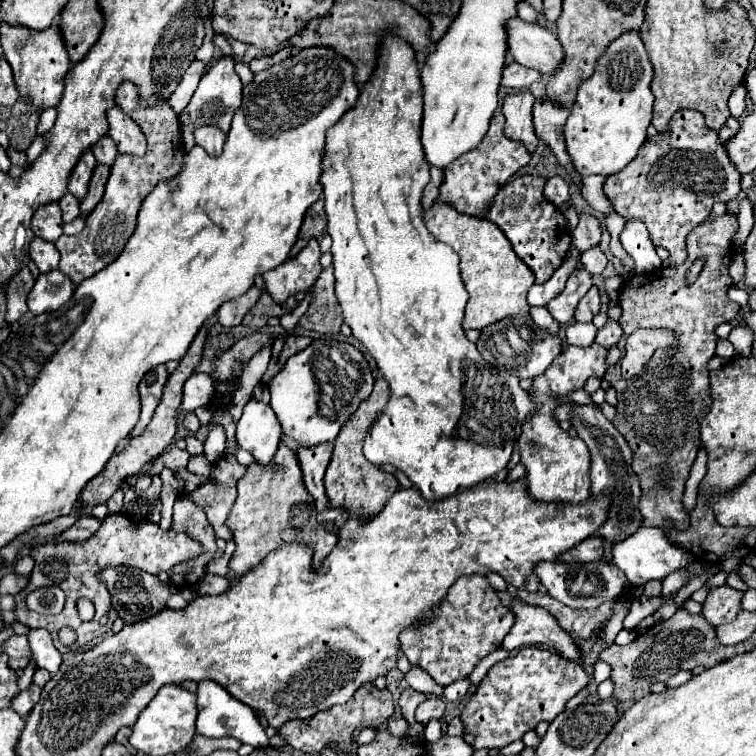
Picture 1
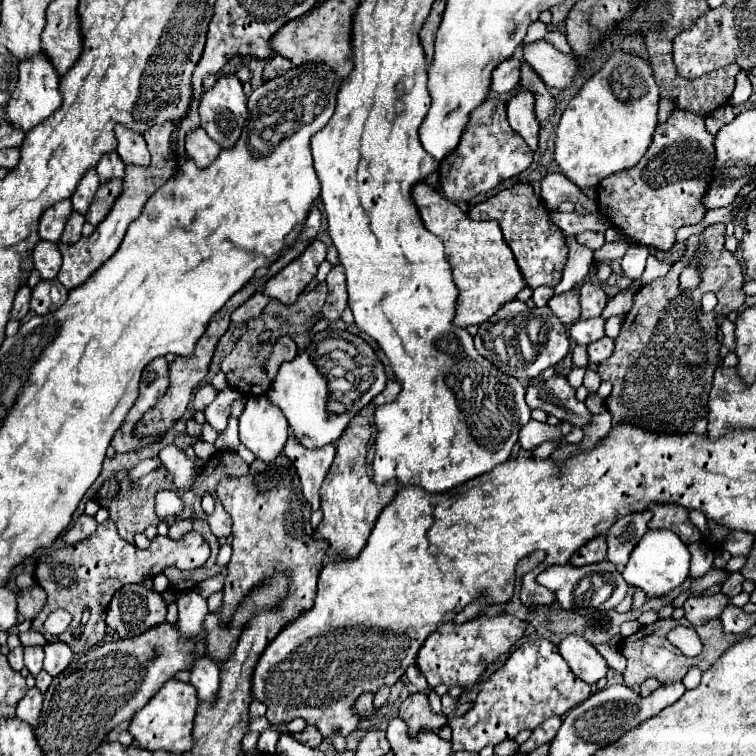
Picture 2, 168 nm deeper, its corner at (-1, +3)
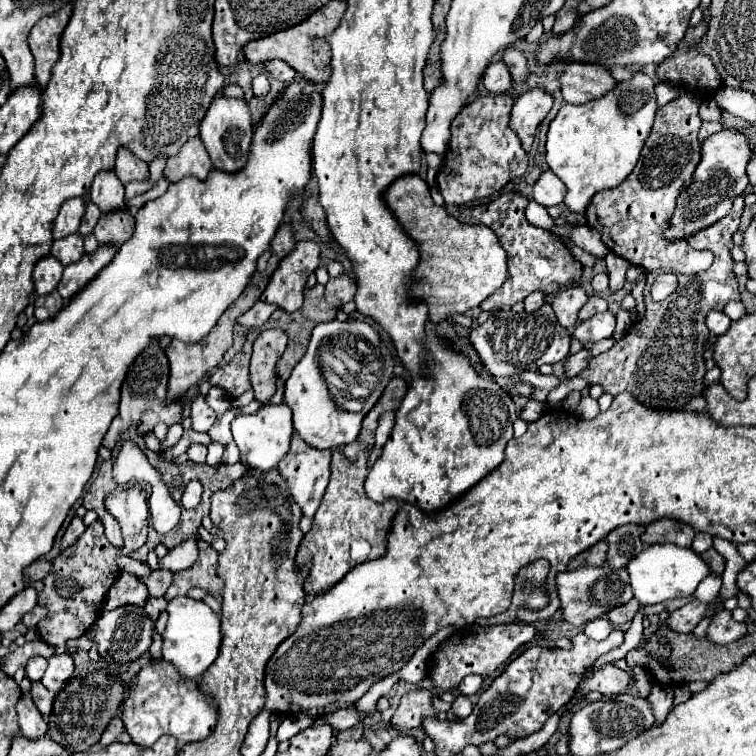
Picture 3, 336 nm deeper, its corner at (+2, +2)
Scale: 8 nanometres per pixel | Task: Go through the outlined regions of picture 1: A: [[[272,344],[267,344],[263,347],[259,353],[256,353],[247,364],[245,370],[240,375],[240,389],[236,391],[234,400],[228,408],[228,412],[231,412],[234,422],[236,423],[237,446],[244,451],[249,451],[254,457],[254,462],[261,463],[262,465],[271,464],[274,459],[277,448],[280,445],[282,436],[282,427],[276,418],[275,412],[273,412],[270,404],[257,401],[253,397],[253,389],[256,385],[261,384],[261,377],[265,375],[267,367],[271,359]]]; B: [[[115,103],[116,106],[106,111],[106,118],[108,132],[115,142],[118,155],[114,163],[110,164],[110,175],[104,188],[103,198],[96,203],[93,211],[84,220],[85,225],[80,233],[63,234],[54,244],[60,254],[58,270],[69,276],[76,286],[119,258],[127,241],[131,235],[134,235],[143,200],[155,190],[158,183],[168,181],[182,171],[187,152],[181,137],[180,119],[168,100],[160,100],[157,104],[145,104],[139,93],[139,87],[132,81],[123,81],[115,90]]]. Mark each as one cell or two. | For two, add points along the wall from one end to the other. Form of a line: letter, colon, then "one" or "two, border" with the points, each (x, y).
A: two, border (252, 398), (241, 408), (242, 411), (236, 424)
B: two, border (116, 106), (140, 128), (146, 143), (146, 149), (142, 155), (118, 154)

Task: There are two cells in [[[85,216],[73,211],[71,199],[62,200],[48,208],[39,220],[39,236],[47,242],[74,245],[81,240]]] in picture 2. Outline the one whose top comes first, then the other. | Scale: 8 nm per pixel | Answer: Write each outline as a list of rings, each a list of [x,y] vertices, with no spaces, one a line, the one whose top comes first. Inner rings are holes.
[[[71,199],[62,200],[48,208],[39,220],[39,236],[47,242],[59,243],[73,211]]]
[[[72,211],[72,214],[69,217],[64,233],[60,237],[59,244],[64,245],[74,245],[74,243],[81,240],[82,235],[82,226],[86,222],[85,216],[80,215],[80,213]]]

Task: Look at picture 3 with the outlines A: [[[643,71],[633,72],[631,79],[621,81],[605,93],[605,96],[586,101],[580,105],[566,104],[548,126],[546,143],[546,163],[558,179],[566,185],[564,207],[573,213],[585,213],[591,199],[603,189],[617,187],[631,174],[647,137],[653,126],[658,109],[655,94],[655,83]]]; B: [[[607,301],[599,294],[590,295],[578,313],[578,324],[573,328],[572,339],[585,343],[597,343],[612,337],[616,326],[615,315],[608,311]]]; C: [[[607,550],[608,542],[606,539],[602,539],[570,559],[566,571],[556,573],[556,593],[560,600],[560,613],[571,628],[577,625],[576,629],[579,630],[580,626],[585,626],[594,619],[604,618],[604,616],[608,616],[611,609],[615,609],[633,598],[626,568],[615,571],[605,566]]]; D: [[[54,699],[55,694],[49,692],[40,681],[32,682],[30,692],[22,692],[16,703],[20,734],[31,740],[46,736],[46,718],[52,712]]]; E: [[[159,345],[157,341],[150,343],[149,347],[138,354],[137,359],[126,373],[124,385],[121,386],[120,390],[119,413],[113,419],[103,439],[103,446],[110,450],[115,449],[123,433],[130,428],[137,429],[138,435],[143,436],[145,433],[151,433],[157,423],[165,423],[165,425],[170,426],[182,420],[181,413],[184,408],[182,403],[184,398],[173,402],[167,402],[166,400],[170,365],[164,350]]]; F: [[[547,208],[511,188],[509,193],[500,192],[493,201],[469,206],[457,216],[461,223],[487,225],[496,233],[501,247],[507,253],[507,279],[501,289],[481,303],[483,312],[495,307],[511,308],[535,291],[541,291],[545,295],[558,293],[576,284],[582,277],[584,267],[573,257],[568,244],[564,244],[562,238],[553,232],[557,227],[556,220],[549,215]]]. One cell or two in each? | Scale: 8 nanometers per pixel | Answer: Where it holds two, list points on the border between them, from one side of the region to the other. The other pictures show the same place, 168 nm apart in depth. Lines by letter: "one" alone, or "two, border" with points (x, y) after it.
A: one
B: two, border (607, 311), (596, 312), (590, 317), (579, 321)
C: two, border (604, 565), (584, 565), (578, 566), (573, 570), (567, 570)
D: two, border (30, 691), (33, 704), (45, 718)
E: one
F: two, border (530, 201), (524, 209), (526, 218), (537, 227), (552, 231)

